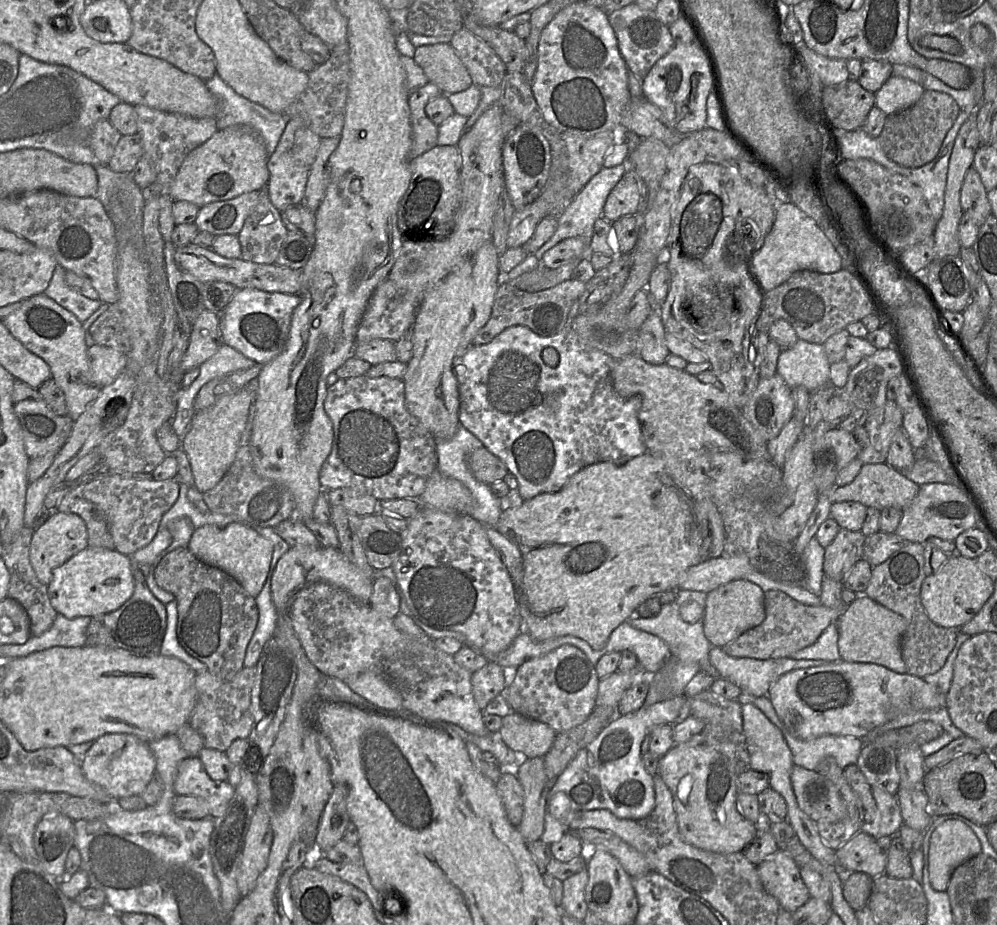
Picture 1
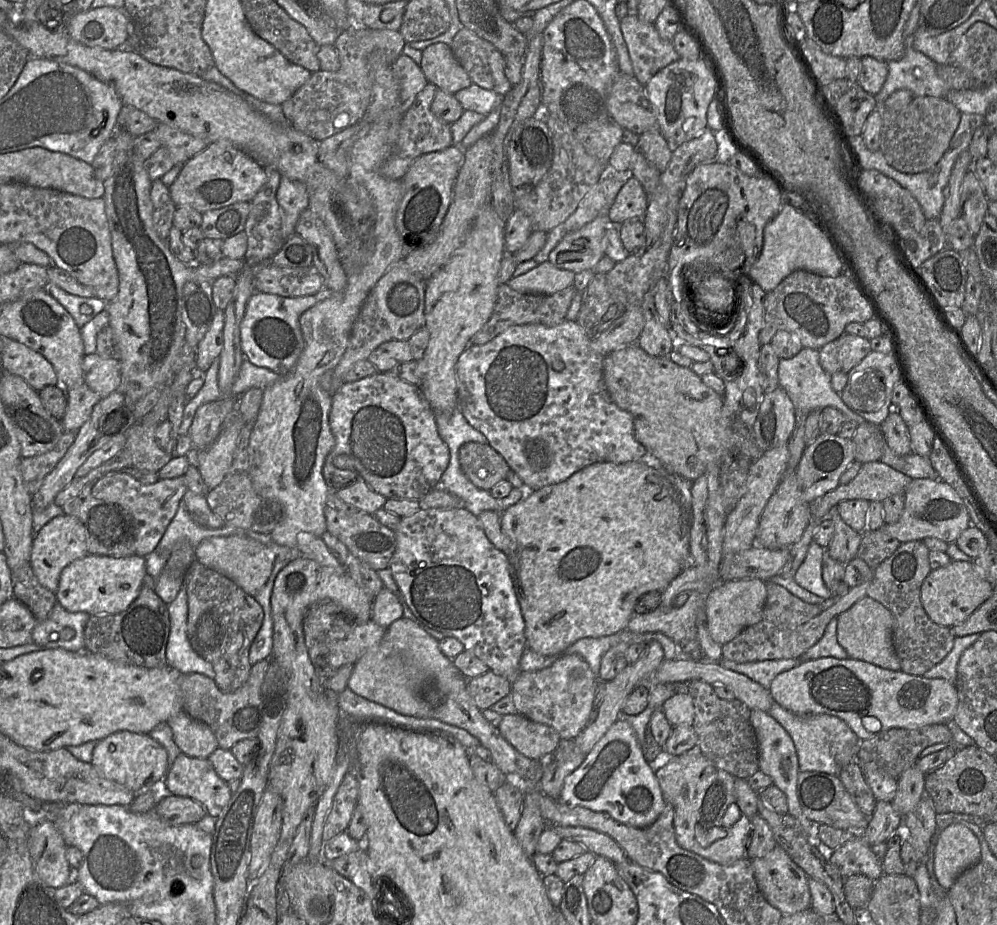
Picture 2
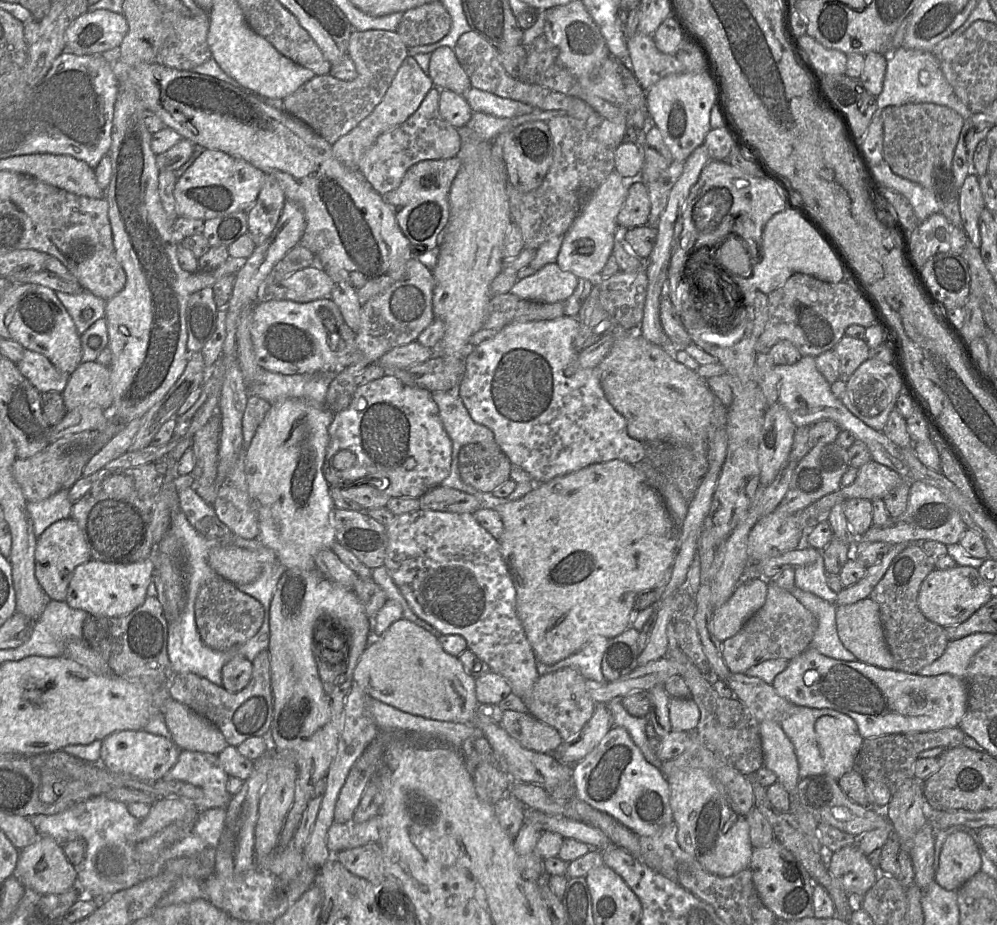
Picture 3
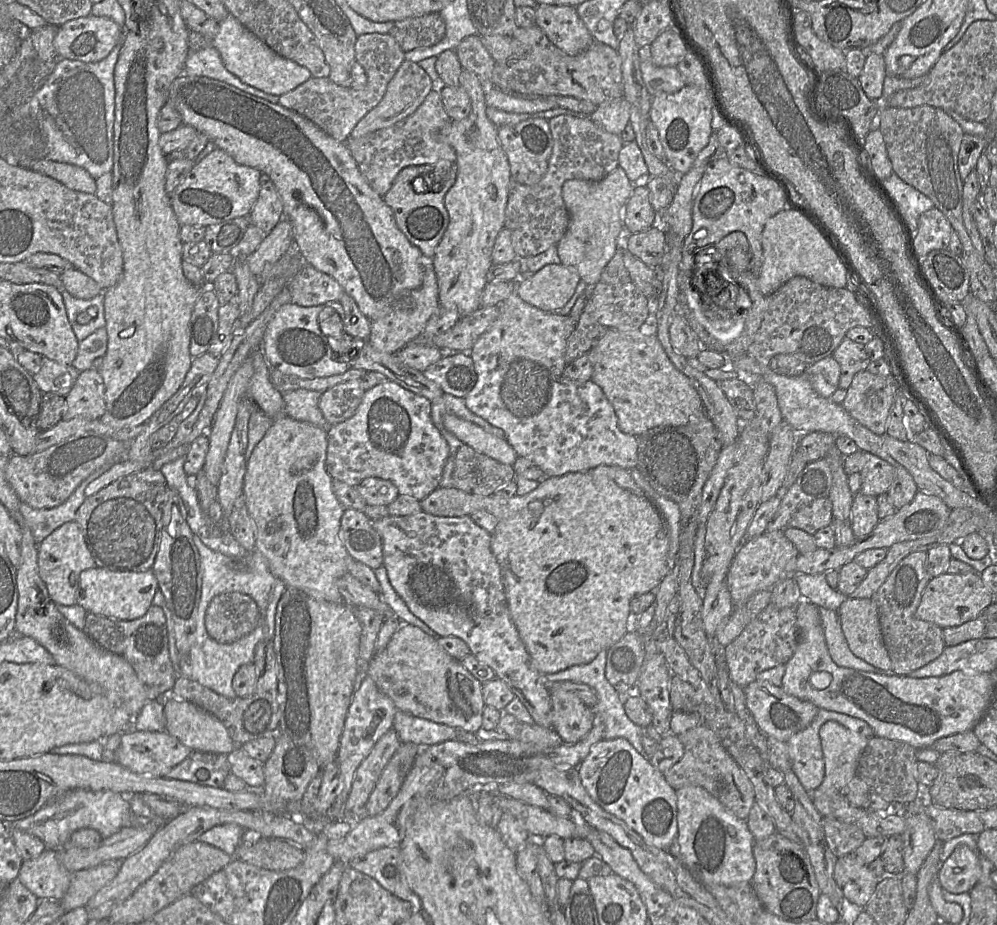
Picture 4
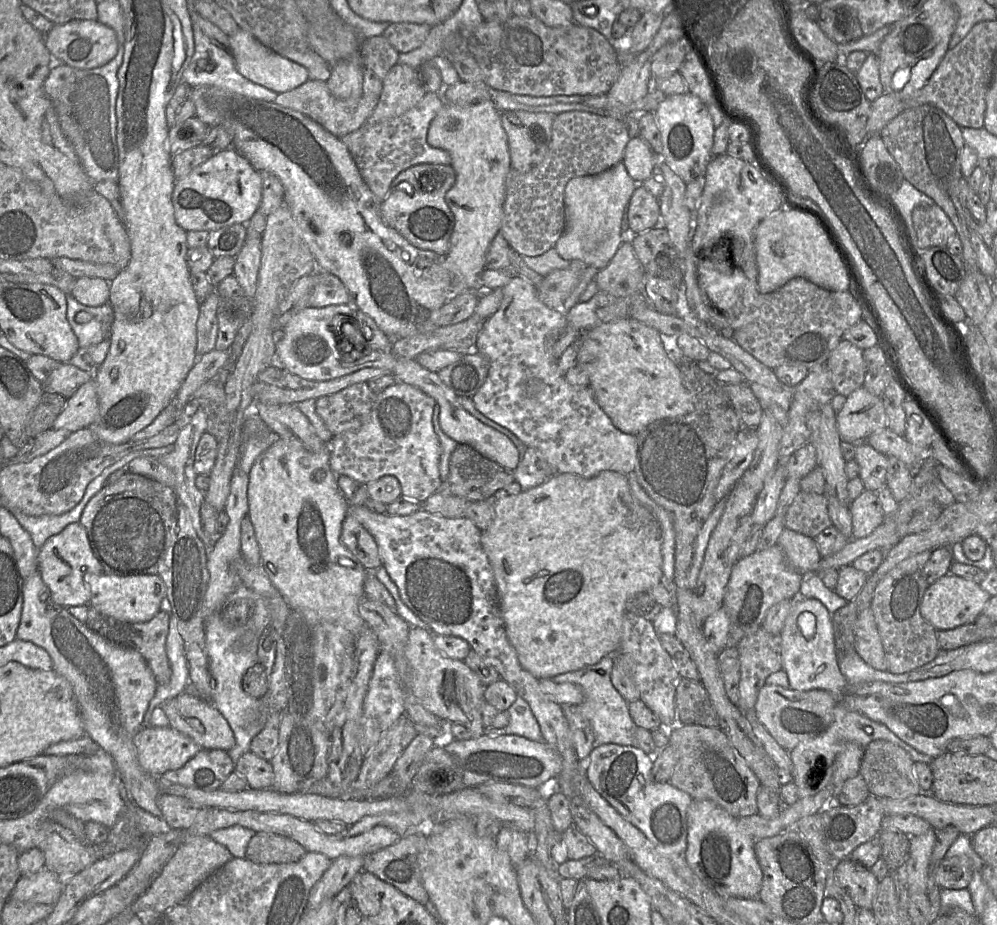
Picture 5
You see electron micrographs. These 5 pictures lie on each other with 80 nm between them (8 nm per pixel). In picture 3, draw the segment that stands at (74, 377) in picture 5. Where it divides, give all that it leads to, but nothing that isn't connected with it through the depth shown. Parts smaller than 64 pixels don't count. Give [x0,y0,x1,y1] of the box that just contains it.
[16,349,70,393]

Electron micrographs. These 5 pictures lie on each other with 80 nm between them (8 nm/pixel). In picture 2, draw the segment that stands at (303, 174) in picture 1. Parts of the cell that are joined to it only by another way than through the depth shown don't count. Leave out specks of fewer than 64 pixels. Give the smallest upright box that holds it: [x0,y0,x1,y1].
[276,176,309,240]

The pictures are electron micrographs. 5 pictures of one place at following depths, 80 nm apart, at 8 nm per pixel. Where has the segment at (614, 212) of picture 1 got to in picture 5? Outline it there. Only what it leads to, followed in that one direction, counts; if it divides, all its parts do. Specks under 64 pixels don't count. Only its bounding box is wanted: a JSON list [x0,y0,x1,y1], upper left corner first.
[627,189,660,233]

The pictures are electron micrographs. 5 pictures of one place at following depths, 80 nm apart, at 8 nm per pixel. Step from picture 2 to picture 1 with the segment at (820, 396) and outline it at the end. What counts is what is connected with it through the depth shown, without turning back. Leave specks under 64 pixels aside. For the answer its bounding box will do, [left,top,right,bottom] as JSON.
[777,339,830,393]

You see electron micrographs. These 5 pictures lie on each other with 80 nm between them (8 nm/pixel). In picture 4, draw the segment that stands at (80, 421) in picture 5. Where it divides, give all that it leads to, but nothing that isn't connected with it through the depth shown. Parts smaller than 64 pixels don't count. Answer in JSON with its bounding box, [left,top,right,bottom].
[63,368,106,420]

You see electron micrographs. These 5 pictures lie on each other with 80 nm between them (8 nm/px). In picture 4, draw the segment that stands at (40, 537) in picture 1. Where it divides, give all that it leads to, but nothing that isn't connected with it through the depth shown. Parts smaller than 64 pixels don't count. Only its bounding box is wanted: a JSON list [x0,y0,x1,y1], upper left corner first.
[38,521,97,605]

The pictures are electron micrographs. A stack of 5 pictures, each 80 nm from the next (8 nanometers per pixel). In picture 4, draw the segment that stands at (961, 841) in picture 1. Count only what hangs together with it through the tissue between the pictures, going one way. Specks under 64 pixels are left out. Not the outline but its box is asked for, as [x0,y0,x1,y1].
[937,846,981,894]

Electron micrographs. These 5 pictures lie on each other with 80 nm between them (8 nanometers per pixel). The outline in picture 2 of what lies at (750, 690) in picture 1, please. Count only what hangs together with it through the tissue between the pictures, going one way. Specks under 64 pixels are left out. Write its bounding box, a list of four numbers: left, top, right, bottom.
[718,658,801,689]

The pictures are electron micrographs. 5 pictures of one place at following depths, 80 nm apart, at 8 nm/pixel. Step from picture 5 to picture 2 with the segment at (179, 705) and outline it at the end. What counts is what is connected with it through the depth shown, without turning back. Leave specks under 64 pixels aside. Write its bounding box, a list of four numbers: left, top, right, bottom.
[167,711,218,759]

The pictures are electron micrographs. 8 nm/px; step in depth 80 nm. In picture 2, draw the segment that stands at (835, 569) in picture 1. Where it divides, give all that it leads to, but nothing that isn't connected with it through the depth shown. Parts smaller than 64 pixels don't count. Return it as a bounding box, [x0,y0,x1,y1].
[826,510,863,564]

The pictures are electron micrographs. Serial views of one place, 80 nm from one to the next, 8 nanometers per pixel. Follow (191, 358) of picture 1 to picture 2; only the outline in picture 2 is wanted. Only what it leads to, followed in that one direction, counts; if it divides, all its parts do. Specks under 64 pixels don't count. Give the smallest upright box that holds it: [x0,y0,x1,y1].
[194,310,225,371]

